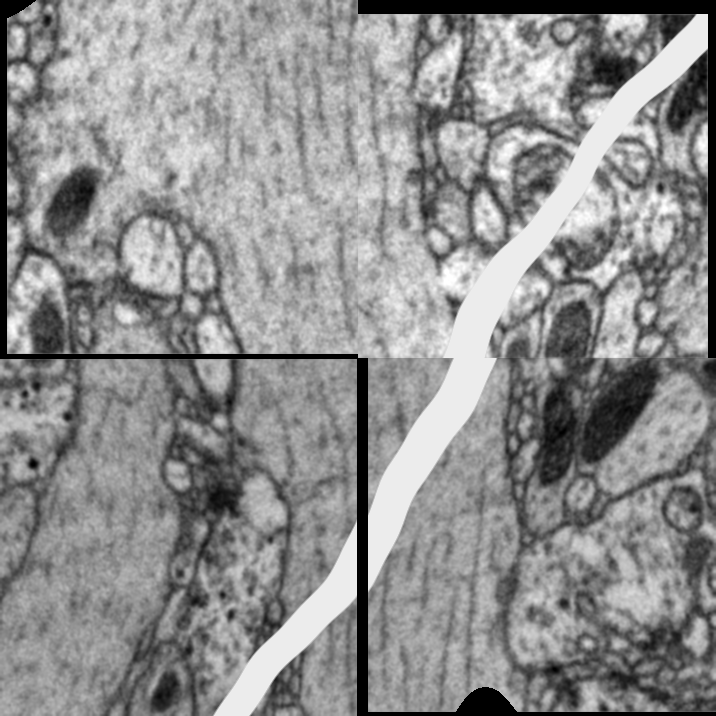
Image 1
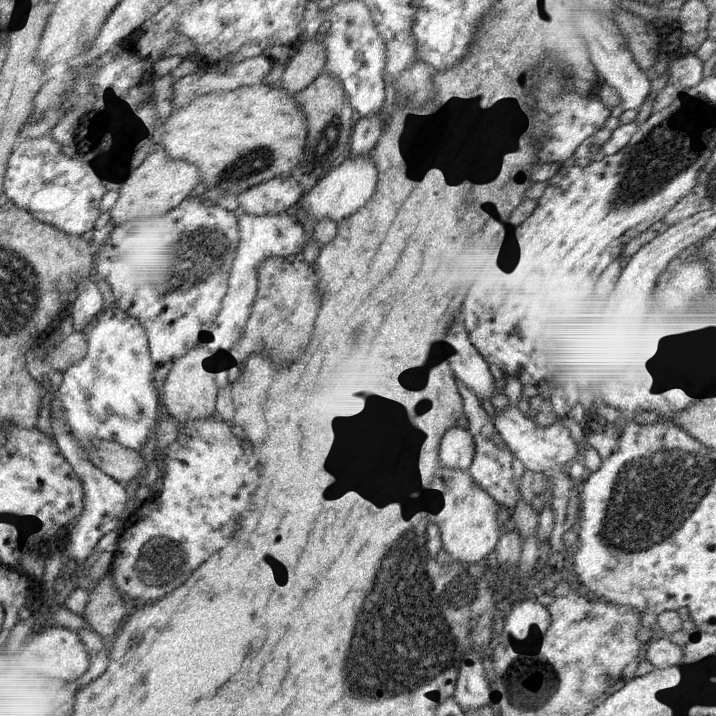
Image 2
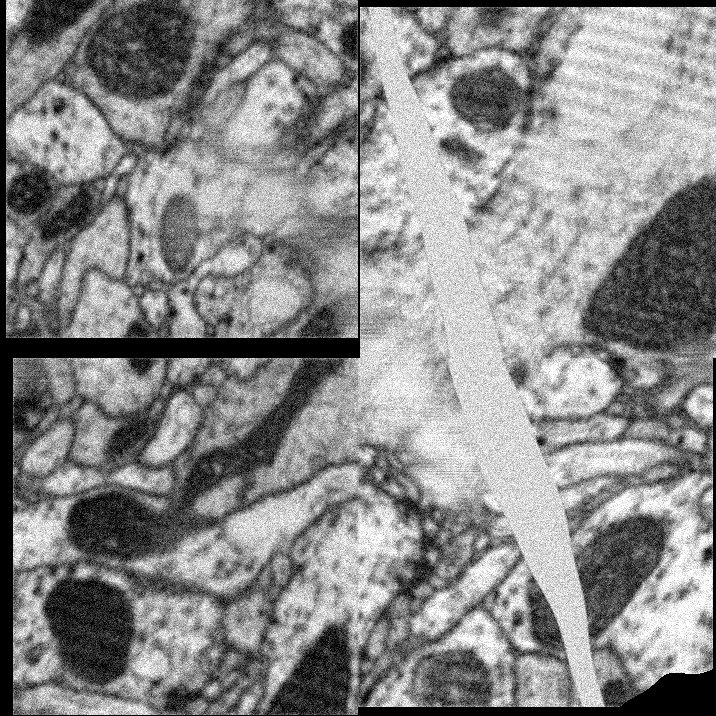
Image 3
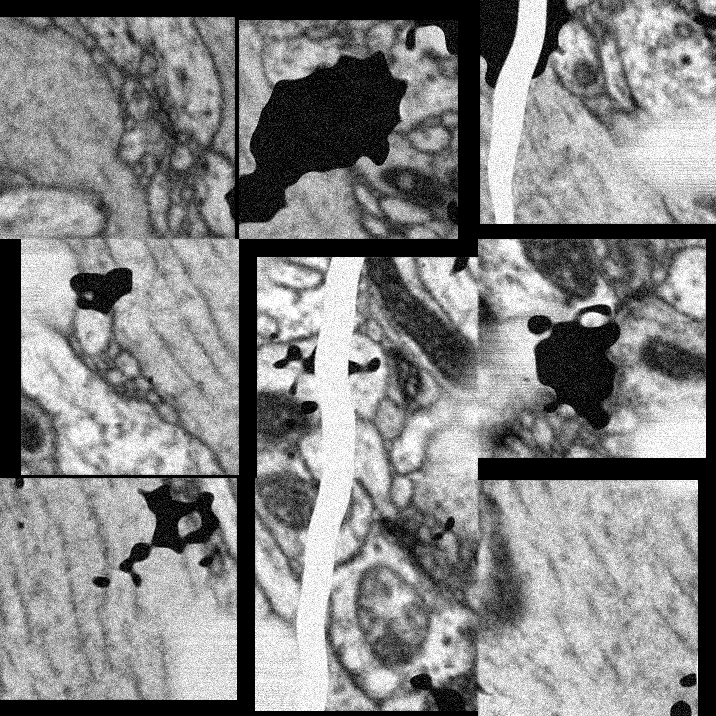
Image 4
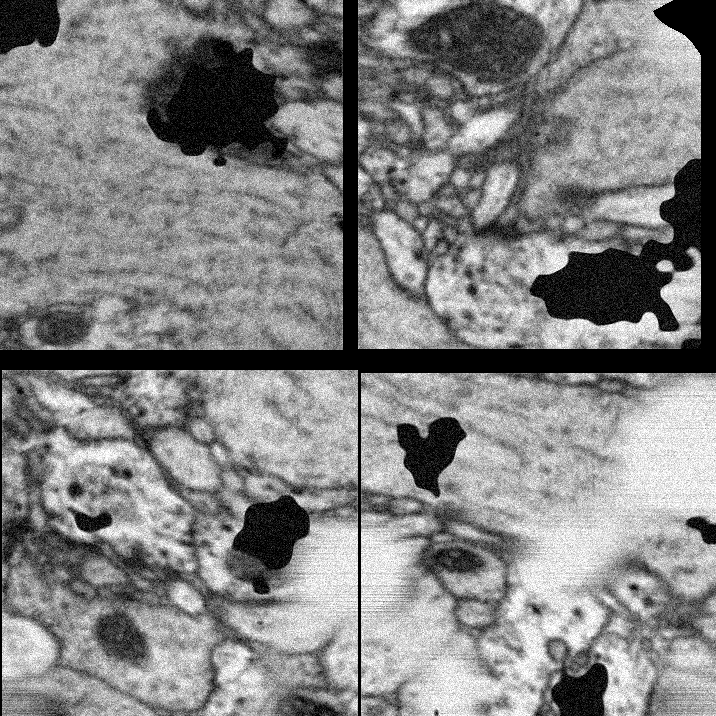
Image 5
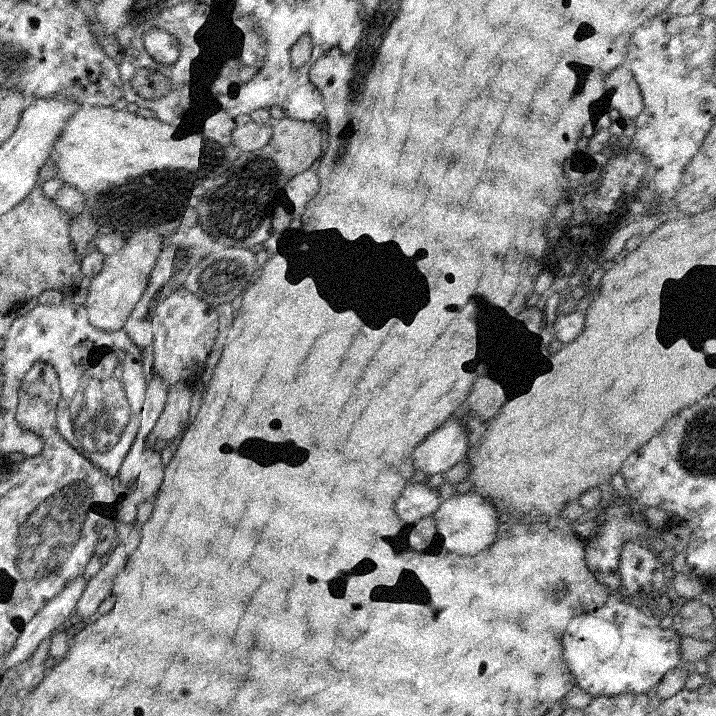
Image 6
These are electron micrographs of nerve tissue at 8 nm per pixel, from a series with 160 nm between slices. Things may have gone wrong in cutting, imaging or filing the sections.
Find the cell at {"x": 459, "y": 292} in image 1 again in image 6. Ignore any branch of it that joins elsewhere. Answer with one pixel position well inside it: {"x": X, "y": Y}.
{"x": 184, "y": 332}

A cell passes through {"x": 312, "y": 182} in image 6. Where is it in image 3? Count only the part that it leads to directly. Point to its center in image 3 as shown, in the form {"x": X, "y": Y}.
{"x": 155, "y": 308}

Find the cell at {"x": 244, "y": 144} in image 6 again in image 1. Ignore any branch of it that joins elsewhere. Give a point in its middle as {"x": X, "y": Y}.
{"x": 578, "y": 496}

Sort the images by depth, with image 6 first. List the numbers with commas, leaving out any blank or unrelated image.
6, 1, 4, 5, 2, 3

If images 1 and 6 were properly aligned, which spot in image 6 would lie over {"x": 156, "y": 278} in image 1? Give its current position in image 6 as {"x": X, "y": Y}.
{"x": 481, "y": 506}

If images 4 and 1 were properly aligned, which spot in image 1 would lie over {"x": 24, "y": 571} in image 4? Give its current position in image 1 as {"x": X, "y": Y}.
{"x": 301, "y": 439}

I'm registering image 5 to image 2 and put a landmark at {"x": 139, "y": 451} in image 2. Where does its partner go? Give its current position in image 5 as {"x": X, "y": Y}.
{"x": 110, "y": 438}

